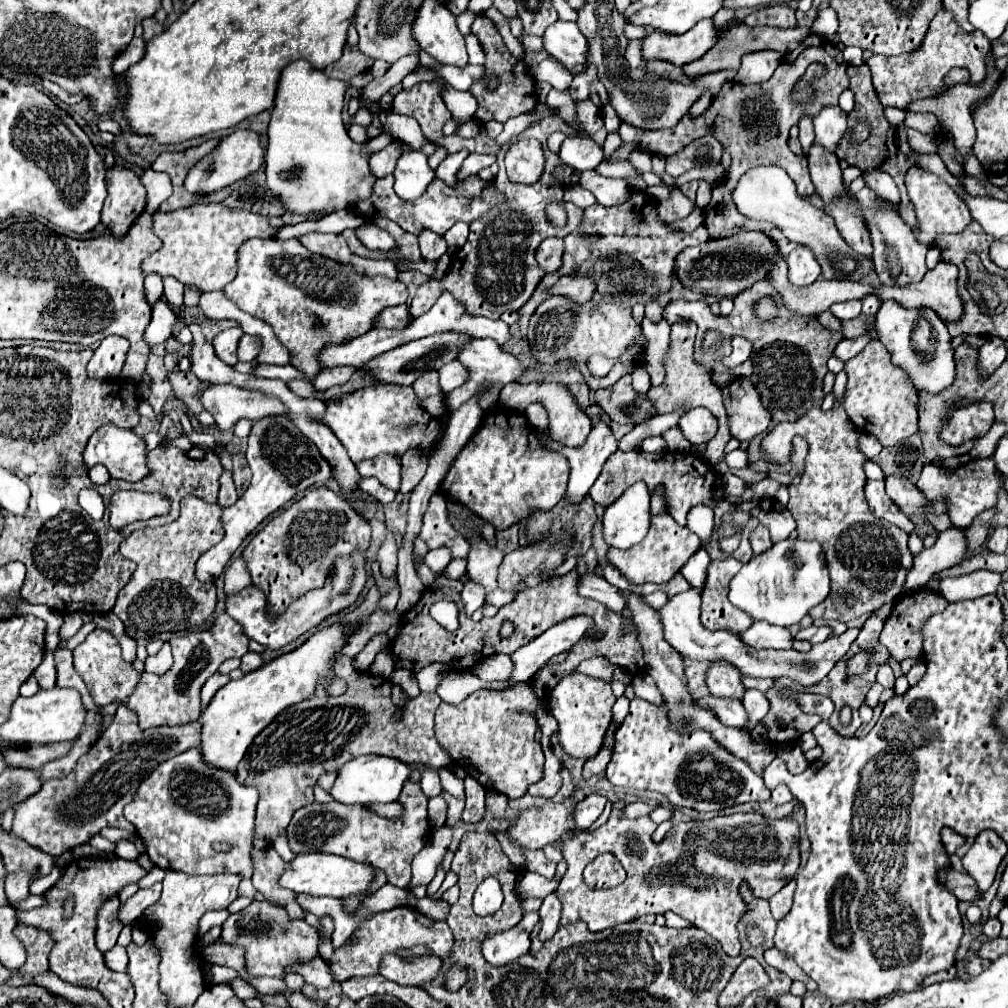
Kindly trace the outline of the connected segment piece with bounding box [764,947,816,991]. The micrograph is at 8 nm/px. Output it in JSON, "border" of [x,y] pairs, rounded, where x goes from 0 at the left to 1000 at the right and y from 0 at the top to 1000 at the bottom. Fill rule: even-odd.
{"border":[[[766,939],[766,941],[760,941],[760,943],[758,943],[758,951],[760,951],[760,955],[762,955],[764,959],[780,965],[784,971],[796,973],[802,983],[810,983],[810,975],[808,975],[782,947],[778,947],[776,943],[772,943],[772,941],[768,941],[768,939]]]}

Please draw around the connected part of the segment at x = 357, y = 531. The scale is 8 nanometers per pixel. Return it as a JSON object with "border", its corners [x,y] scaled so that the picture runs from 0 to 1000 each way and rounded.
{"border":[[[325,483],[306,487],[290,503],[274,509],[246,539],[240,553],[250,570],[250,580],[266,592],[266,614],[278,614],[286,600],[302,588],[323,578],[329,561],[337,553],[363,547],[367,519],[343,495]]]}

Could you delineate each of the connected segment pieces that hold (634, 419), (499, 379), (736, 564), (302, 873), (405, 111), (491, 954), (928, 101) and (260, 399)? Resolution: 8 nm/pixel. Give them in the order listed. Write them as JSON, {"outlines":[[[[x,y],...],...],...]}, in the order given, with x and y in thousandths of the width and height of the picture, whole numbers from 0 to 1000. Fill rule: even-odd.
{"outlines":[[[[619,372],[611,382],[603,386],[593,386],[591,402],[595,402],[607,418],[617,422],[629,422],[651,412],[651,406],[645,396],[639,396],[637,392],[629,390],[625,372]]],[[[470,336],[470,338],[466,338],[464,344],[460,344],[460,348],[456,348],[454,356],[466,366],[466,376],[458,384],[454,384],[454,386],[450,386],[448,390],[442,392],[442,402],[448,408],[452,408],[456,402],[460,402],[462,398],[470,396],[470,394],[474,394],[474,402],[480,408],[488,406],[494,400],[494,392],[496,392],[498,384],[508,380],[508,378],[514,378],[522,368],[522,364],[518,364],[518,360],[512,352],[500,348],[488,336]]],[[[718,555],[706,557],[702,563],[702,574],[696,586],[696,620],[706,626],[721,625],[726,628],[738,628],[746,620],[746,612],[730,604],[722,594],[722,578],[736,564],[736,557]]],[[[298,846],[290,856],[286,856],[282,868],[278,870],[278,878],[290,882],[292,886],[304,886],[313,890],[317,888],[349,890],[349,888],[363,888],[371,872],[373,872],[373,862],[367,856],[355,856],[325,846]]],[[[431,78],[427,82],[413,82],[407,88],[399,88],[391,96],[389,112],[411,116],[427,140],[437,138],[438,126],[446,118],[446,110],[438,98],[440,84],[440,78]]],[[[504,922],[494,928],[492,926],[484,928],[478,938],[480,951],[490,959],[500,959],[516,951],[518,947],[524,945],[524,941],[526,941],[526,928],[514,922]]],[[[984,51],[979,54],[978,67],[979,67],[979,76],[974,84],[960,84],[960,83],[949,83],[942,88],[938,88],[935,94],[931,96],[912,98],[905,101],[901,107],[900,111],[923,111],[927,112],[931,116],[931,120],[935,122],[937,128],[940,128],[946,136],[946,144],[948,148],[958,154],[956,156],[956,170],[962,174],[962,176],[968,176],[970,180],[980,180],[980,172],[976,170],[976,166],[972,164],[972,160],[966,156],[964,152],[964,144],[966,144],[966,138],[968,138],[968,128],[964,124],[964,114],[962,114],[962,102],[964,100],[970,100],[970,98],[976,98],[982,90],[990,77],[993,76],[993,71],[990,69],[987,63],[988,58],[985,55]]],[[[206,382],[198,386],[198,398],[218,426],[228,426],[240,414],[256,418],[258,414],[282,412],[282,402],[274,394],[262,394],[234,382]]]]}

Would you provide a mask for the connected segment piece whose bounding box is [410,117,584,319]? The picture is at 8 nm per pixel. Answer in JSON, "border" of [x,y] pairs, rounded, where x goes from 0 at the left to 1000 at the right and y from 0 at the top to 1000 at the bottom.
{"border":[[[544,116],[538,122],[524,126],[518,132],[518,136],[536,138],[540,144],[542,170],[538,172],[536,180],[532,180],[528,184],[508,182],[502,174],[500,154],[494,152],[496,170],[490,176],[490,182],[498,191],[502,191],[504,201],[486,207],[480,215],[466,221],[466,235],[462,239],[462,243],[450,251],[452,263],[446,265],[442,277],[440,279],[427,277],[425,281],[421,281],[413,289],[409,303],[407,303],[407,311],[411,314],[417,314],[417,313],[425,310],[432,301],[432,291],[437,291],[438,287],[444,287],[452,297],[458,297],[464,313],[472,313],[472,314],[478,313],[484,316],[496,316],[496,313],[500,309],[516,307],[526,297],[532,283],[542,273],[530,257],[532,245],[542,235],[562,235],[563,231],[567,231],[575,223],[577,213],[579,213],[579,209],[575,205],[571,205],[569,201],[562,201],[562,211],[563,211],[563,223],[562,225],[550,225],[542,217],[542,203],[550,201],[550,199],[558,199],[558,189],[560,189],[560,186],[548,178],[548,168],[550,168],[550,164],[556,162],[556,158],[554,158],[554,154],[550,154],[542,146],[542,138],[546,132],[560,130],[560,128],[563,128],[563,122],[560,118]]]}

